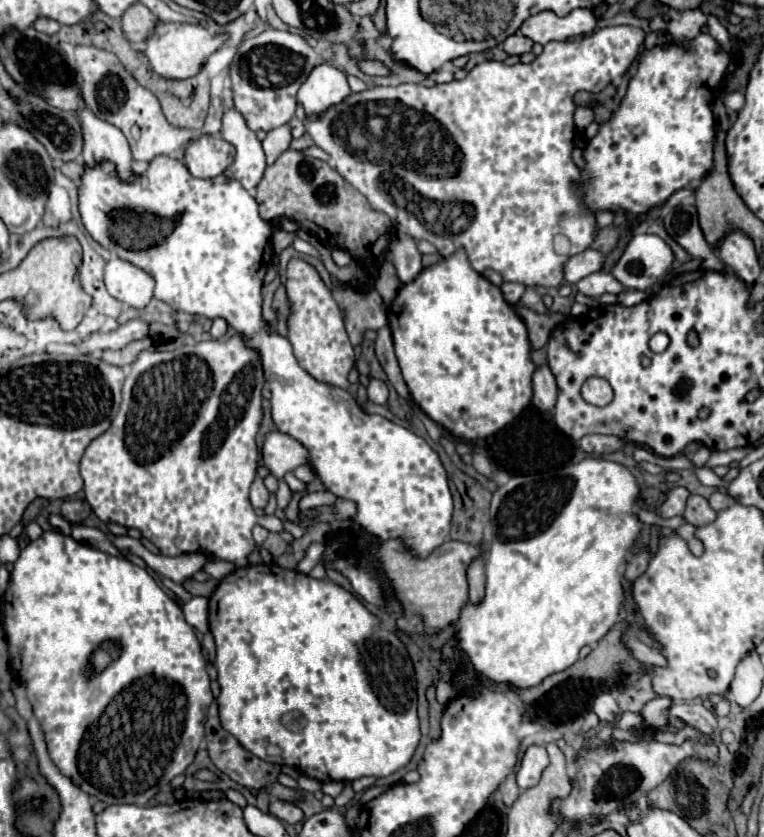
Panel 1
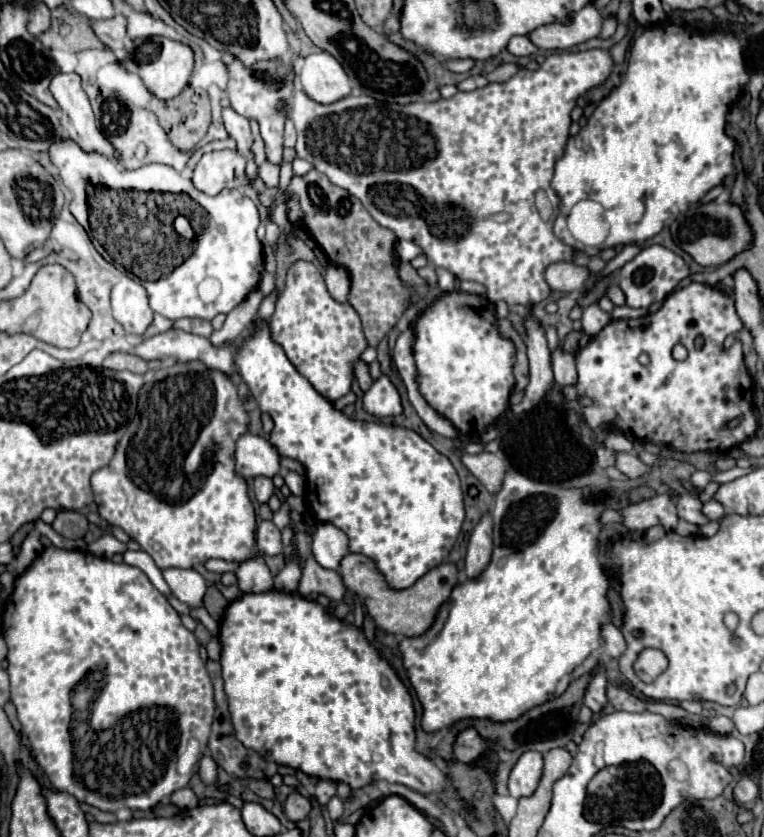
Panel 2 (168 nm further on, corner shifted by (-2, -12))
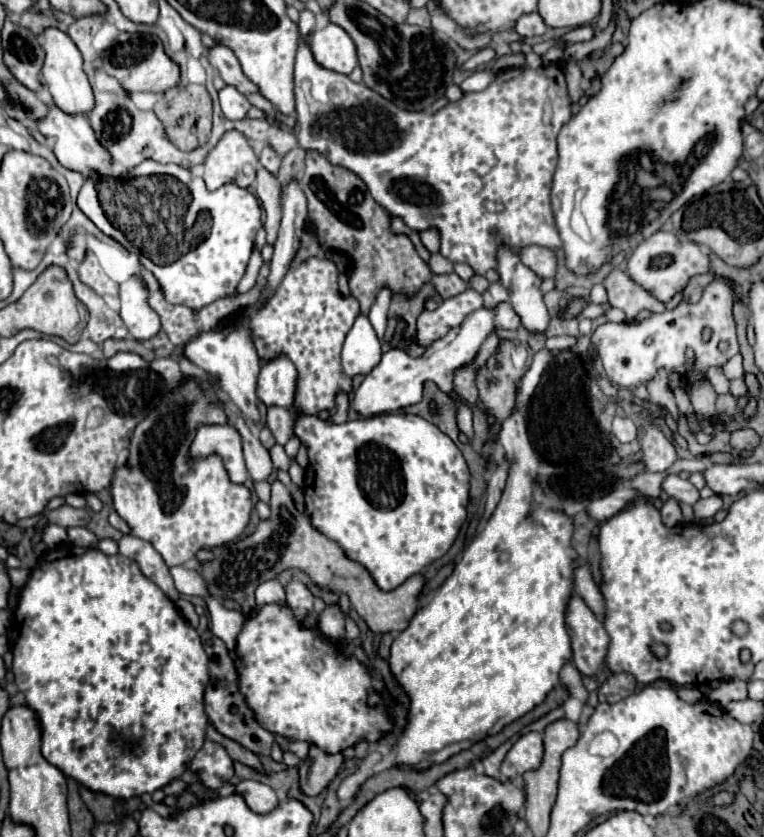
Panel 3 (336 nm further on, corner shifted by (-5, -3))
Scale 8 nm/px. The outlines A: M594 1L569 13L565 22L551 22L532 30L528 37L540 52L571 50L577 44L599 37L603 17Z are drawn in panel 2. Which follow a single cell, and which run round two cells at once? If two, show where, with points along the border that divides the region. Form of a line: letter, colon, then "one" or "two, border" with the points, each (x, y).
A: one

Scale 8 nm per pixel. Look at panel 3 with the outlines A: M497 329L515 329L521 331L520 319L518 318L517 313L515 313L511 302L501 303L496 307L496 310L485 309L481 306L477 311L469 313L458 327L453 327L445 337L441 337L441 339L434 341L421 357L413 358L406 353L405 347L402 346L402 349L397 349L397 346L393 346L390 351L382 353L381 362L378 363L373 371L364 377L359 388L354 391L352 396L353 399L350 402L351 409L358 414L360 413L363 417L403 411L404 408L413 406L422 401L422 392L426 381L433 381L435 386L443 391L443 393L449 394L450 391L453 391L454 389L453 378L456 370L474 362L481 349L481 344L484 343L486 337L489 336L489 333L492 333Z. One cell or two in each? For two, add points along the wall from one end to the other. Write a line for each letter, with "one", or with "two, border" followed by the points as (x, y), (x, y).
A: one

